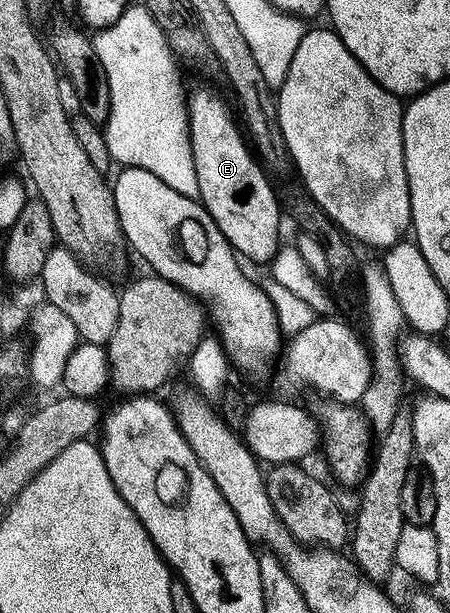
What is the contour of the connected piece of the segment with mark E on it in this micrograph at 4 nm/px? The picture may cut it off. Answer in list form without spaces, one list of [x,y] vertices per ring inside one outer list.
[[[206,88],[210,89],[196,89],[193,93],[191,90],[186,97],[199,200],[241,258],[271,262],[282,241],[280,205],[276,202],[275,191],[272,190],[273,182],[254,156],[233,110],[232,113],[228,110],[227,103],[212,90],[215,88]]]

